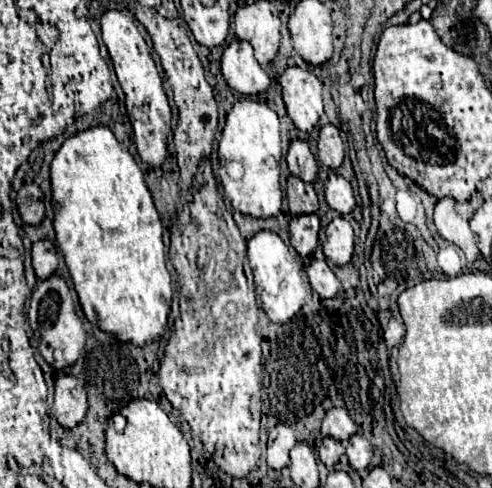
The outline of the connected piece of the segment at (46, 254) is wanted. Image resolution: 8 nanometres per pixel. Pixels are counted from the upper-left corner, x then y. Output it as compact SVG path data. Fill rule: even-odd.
M48 239L34 243L32 265L34 265L34 271L36 271L38 279L48 279L50 275L56 273L58 255L56 255L56 247Z

